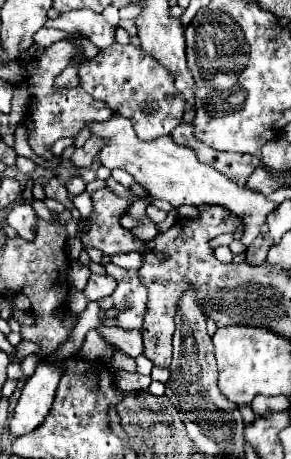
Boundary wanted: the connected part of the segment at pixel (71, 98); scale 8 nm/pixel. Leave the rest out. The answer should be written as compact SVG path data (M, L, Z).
M63 39L53 43L51 47L47 47L47 51L37 59L37 73L29 77L29 93L31 93L31 105L29 105L29 113L27 119L31 119L35 123L35 129L29 131L29 145L31 149L45 159L51 159L51 145L57 139L63 137L75 137L85 123L89 121L105 121L113 115L113 111L109 111L109 107L103 101L93 99L89 93L85 93L81 87L77 89L55 89L53 87L53 79L61 73L61 69L65 69L69 65L69 61L73 59L77 51L77 43L71 39Z

